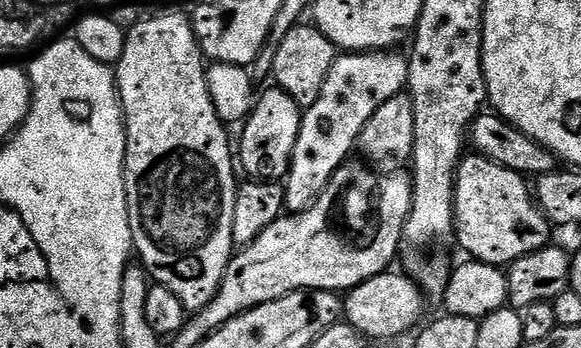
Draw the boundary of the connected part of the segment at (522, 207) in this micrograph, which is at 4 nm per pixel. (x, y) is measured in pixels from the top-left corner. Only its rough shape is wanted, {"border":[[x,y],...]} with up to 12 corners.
{"border":[[478,155],[455,170],[468,258],[510,266],[552,226],[526,176]]}

